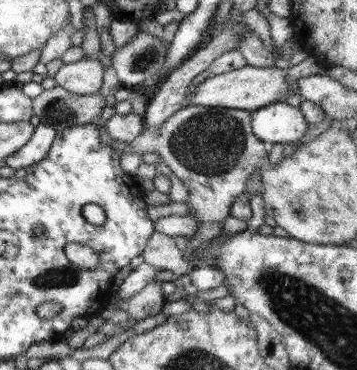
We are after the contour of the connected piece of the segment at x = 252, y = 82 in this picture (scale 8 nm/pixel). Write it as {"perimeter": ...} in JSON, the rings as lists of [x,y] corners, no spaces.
{"perimeter":[[[246,65],[246,66],[243,66],[242,68],[237,68],[236,70],[232,70],[230,72],[225,72],[225,73],[222,73],[222,74],[219,74],[219,75],[212,75],[210,77],[208,77],[207,79],[205,79],[203,82],[200,82],[200,84],[198,84],[195,88],[194,88],[194,92],[192,92],[191,94],[189,94],[189,98],[190,98],[190,105],[194,105],[194,106],[206,106],[206,107],[224,107],[224,108],[235,108],[235,109],[242,109],[242,110],[247,110],[247,111],[250,111],[251,113],[253,113],[255,110],[258,110],[259,108],[262,108],[263,106],[266,106],[267,104],[272,104],[272,103],[276,103],[278,101],[276,101],[277,98],[280,98],[280,96],[282,96],[282,94],[284,94],[286,91],[290,90],[290,86],[292,86],[294,83],[292,83],[290,85],[290,83],[287,83],[286,82],[286,76],[287,76],[287,73],[284,74],[284,71],[282,71],[282,69],[278,68],[278,67],[275,67],[275,66],[269,66],[268,68],[256,68],[256,67],[253,67],[253,66],[250,66],[250,65]]]}

